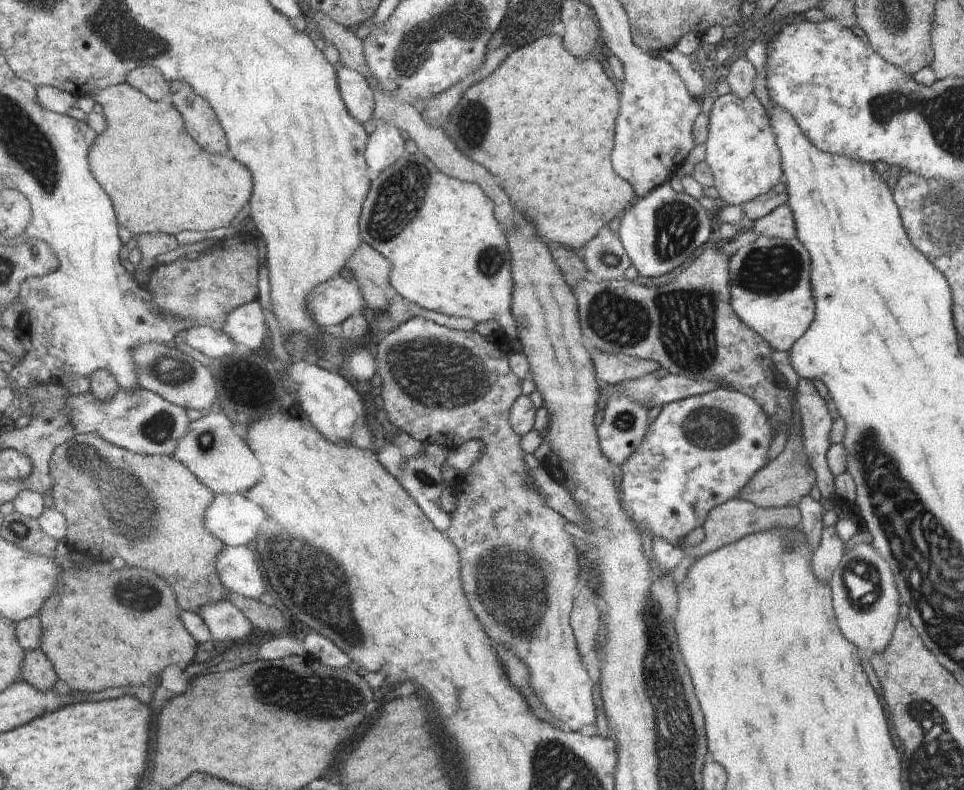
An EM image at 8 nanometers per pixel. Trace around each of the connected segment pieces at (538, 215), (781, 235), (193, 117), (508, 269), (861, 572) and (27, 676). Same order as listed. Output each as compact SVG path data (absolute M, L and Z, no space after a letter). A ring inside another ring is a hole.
M547 35L531 42L531 44L527 44L527 46L522 46L519 50L515 50L491 76L483 78L483 80L471 86L471 88L468 88L467 92L463 94L459 106L453 110L453 114L449 118L449 124L445 126L445 132L455 142L455 146L465 153L465 156L469 156L471 160L482 164L498 178L498 183L508 194L508 200L513 203L517 214L525 216L525 218L529 216L531 218L529 222L537 225L538 234L543 239L555 241L572 249L585 248L599 234L599 230L603 226L607 226L615 216L619 216L631 208L637 199L631 184L621 178L620 175L617 175L613 166L612 158L613 150L615 150L616 121L620 116L620 107L621 98L619 90L613 84L613 80L605 74L605 70L603 70L603 66L599 63L599 59L595 54L591 54L585 60L579 60L579 58L575 58L565 48L563 37Z
M787 205L775 207L769 214L748 224L748 229L756 235L779 239L796 238L793 214Z
M176 81L171 85L171 94L167 102L174 104L177 110L181 110L185 118L185 126L205 150L221 156L229 155L227 136L225 130L215 116L216 111L209 106L209 102L195 92L195 88L185 81Z
M421 152L379 173L371 188L361 218L361 238L393 262L392 292L407 302L447 316L471 318L475 323L497 320L509 337L516 337L519 328L511 308L515 290L511 248L494 213L494 202L483 188L445 174Z
M867 543L857 544L841 555L839 564L833 569L829 578L832 609L837 626L845 640L853 642L859 650L867 652L883 652L889 644L895 620L897 620L897 604L899 594L895 588L893 574L887 562Z
M42 649L26 651L24 660L23 679L37 690L53 690L59 676L53 663Z

